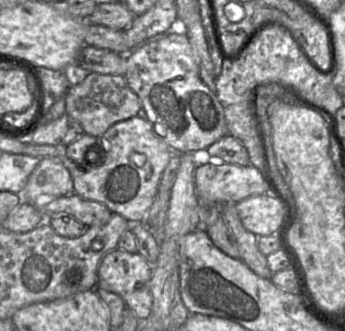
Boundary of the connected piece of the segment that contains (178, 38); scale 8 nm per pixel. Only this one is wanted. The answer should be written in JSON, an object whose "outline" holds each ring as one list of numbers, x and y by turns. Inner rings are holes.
{"outline":[[178,26,125,55,127,68,124,77,139,97,146,119,173,152,184,154,205,150,228,133,222,105,199,76,186,28]]}

